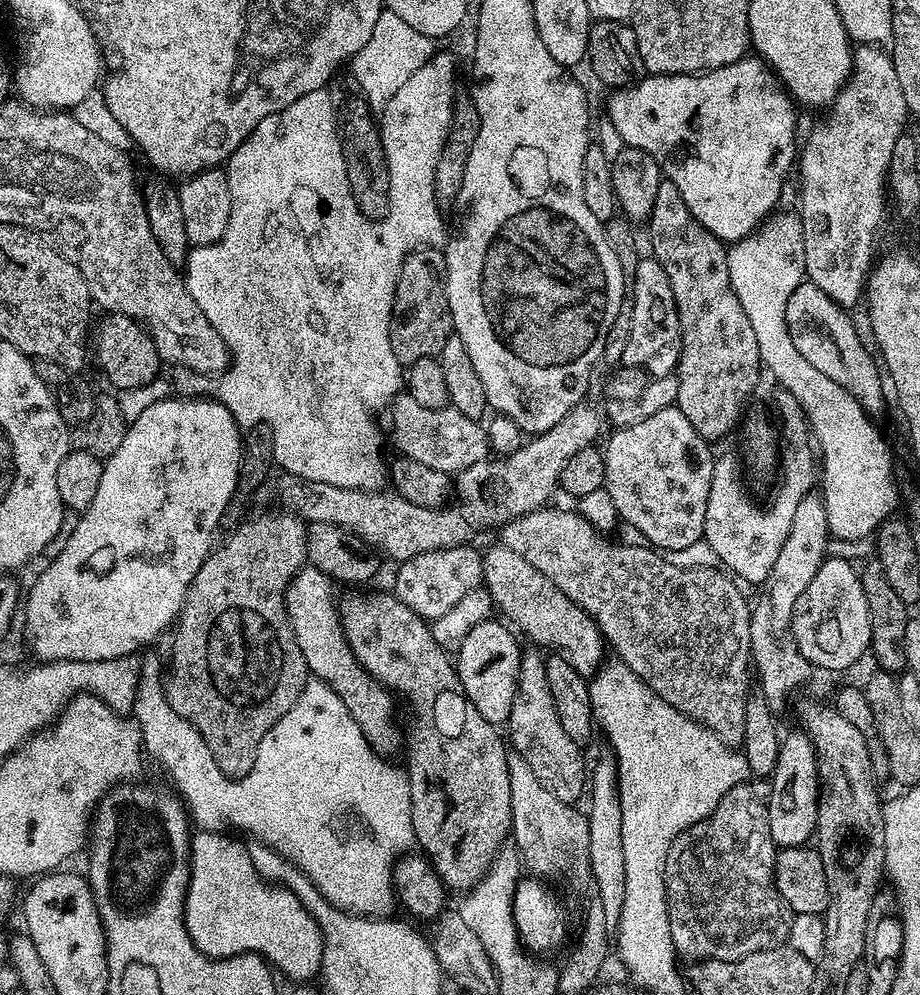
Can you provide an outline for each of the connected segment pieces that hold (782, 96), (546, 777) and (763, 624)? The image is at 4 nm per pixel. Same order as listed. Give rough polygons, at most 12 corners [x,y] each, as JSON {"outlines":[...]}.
{"outlines":[[[755,54],[617,88],[606,118],[710,234],[745,240],[798,160]],[[521,654],[510,748],[570,805],[586,792],[581,745],[562,730],[546,656]],[[820,494],[796,509],[760,601],[751,663],[773,714],[814,673],[792,619],[829,555]]]}

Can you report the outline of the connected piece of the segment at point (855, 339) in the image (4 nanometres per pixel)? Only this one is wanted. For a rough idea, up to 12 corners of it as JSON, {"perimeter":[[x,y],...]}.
{"perimeter":[[807,282],[790,294],[794,350],[865,414],[884,412],[885,377],[856,324]]}

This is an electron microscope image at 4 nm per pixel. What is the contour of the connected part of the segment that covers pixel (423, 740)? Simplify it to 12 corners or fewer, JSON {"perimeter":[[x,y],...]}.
{"perimeter":[[339,601],[354,658],[408,703],[416,844],[446,889],[512,830],[509,745],[429,621]]}

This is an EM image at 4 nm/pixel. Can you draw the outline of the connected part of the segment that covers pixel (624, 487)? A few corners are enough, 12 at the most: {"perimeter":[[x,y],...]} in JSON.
{"perimeter":[[676,405],[615,429],[603,487],[657,550],[703,540],[713,445]]}

